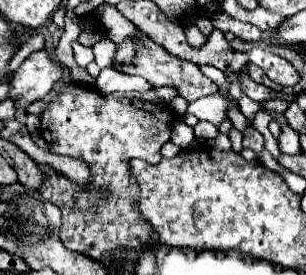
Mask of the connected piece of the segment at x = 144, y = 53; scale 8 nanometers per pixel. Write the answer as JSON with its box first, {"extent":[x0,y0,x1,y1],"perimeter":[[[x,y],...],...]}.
{"extent":[114,33,218,101],"perimeter":[[[144,33],[140,35],[140,41],[132,41],[132,39],[124,39],[122,43],[116,43],[116,59],[114,59],[114,67],[118,71],[124,71],[128,75],[140,75],[144,77],[148,83],[152,83],[154,87],[174,87],[178,91],[178,95],[182,95],[186,101],[196,101],[198,97],[204,95],[212,95],[218,93],[218,87],[200,73],[198,65],[190,63],[190,61],[182,61],[174,55],[170,55],[164,47],[156,45],[150,37],[146,37]]]}

